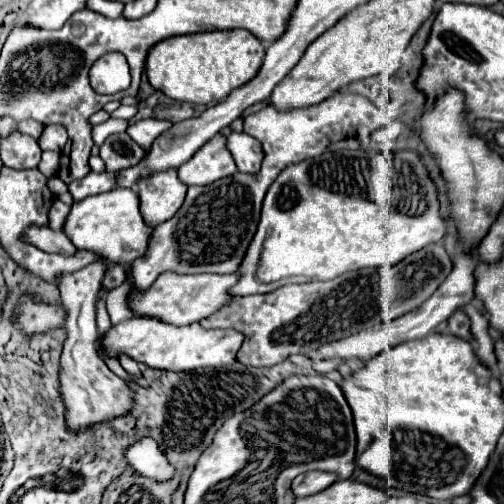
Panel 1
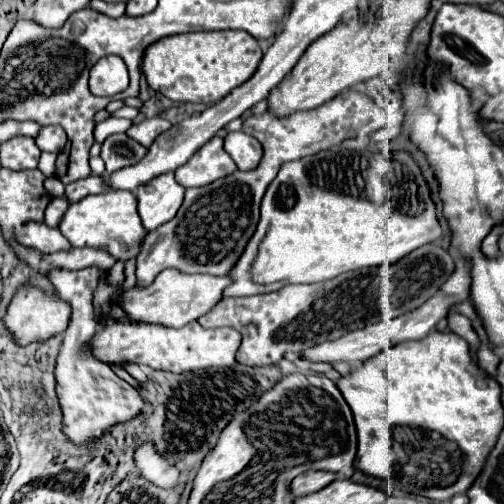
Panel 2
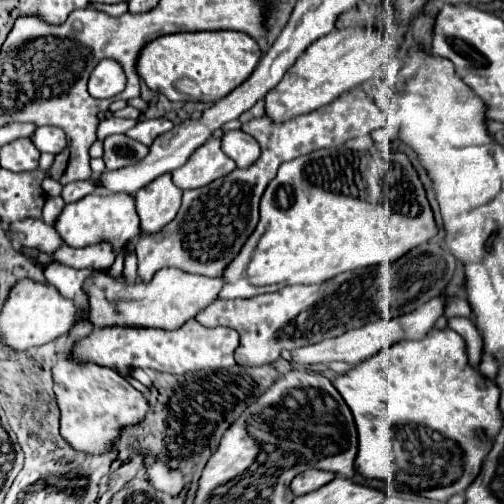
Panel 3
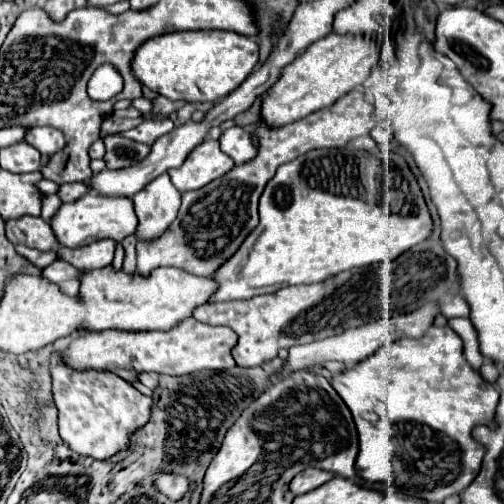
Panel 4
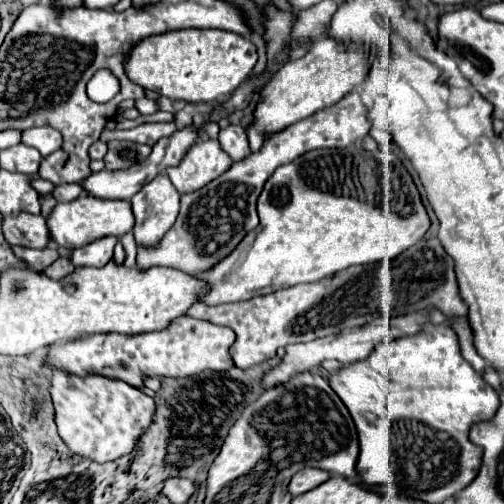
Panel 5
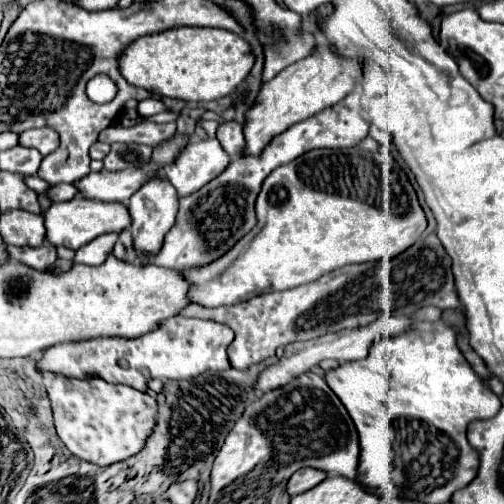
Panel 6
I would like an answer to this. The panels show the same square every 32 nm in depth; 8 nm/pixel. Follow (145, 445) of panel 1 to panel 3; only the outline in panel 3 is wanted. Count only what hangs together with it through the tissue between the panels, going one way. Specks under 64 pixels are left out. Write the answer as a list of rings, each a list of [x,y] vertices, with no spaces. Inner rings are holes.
[[[146,458],[146,472],[150,476],[150,484],[154,488],[160,488],[162,492],[168,492],[170,496],[178,496],[186,486],[182,474],[178,474],[178,470],[170,470],[164,464],[160,464],[158,460]]]

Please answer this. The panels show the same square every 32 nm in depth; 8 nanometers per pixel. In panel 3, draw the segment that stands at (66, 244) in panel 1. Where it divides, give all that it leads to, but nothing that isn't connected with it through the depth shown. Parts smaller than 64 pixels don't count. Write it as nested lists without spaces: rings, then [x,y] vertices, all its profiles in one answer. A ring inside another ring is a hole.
[[[30,218],[20,220],[20,224],[12,224],[12,228],[8,228],[8,238],[16,246],[36,248],[40,252],[54,252],[64,244],[52,226],[48,226],[44,220]]]

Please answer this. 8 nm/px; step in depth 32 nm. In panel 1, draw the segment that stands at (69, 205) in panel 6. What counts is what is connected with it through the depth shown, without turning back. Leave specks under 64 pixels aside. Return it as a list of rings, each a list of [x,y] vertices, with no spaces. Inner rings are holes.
[[[114,188],[112,192],[88,196],[80,202],[74,202],[62,230],[72,240],[72,244],[76,244],[76,248],[98,252],[110,258],[114,264],[134,262],[146,250],[148,238],[152,234],[152,228],[146,226],[140,216],[136,192],[128,188]]]

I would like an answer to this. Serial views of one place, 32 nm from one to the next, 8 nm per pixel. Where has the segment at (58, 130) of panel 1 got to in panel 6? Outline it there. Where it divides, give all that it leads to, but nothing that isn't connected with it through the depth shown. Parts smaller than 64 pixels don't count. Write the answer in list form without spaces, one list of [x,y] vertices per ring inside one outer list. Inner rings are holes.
[[[34,128],[20,134],[20,144],[24,144],[26,148],[36,148],[42,156],[48,156],[58,148],[60,140],[52,128]]]

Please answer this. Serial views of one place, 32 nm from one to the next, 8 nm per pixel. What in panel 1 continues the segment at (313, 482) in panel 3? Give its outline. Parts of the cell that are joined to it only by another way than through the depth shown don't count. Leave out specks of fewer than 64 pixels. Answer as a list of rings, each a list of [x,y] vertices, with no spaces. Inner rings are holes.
[[[306,472],[306,474],[300,474],[300,476],[294,478],[292,492],[298,498],[300,496],[310,496],[310,494],[316,494],[316,492],[328,488],[336,480],[338,480],[338,476],[332,474],[332,472]]]

